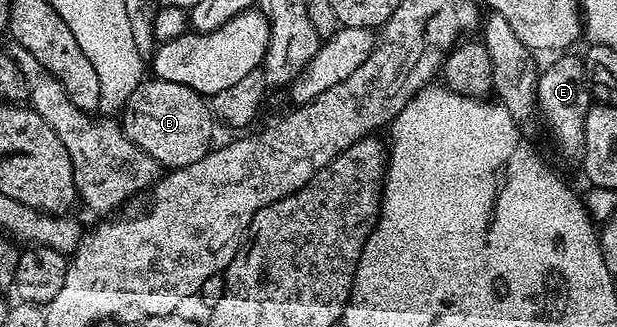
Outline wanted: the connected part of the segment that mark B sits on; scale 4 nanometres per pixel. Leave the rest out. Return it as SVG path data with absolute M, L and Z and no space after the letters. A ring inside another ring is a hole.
M156 78L142 79L141 85L127 98L125 107L119 116L121 129L151 158L155 158L162 169L172 170L191 166L199 162L211 150L213 140L213 122L215 115L206 97L197 93L191 86L183 86L176 82L167 82Z

